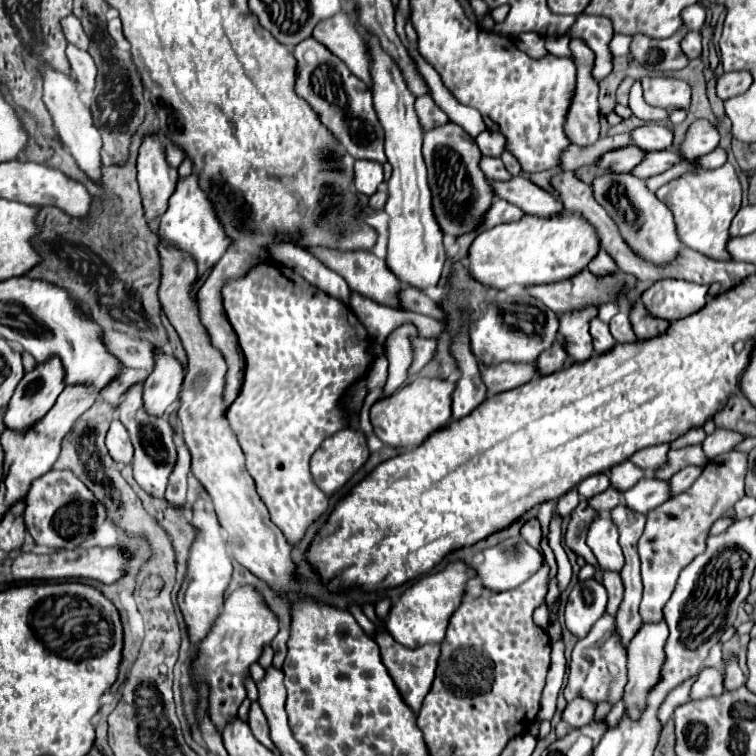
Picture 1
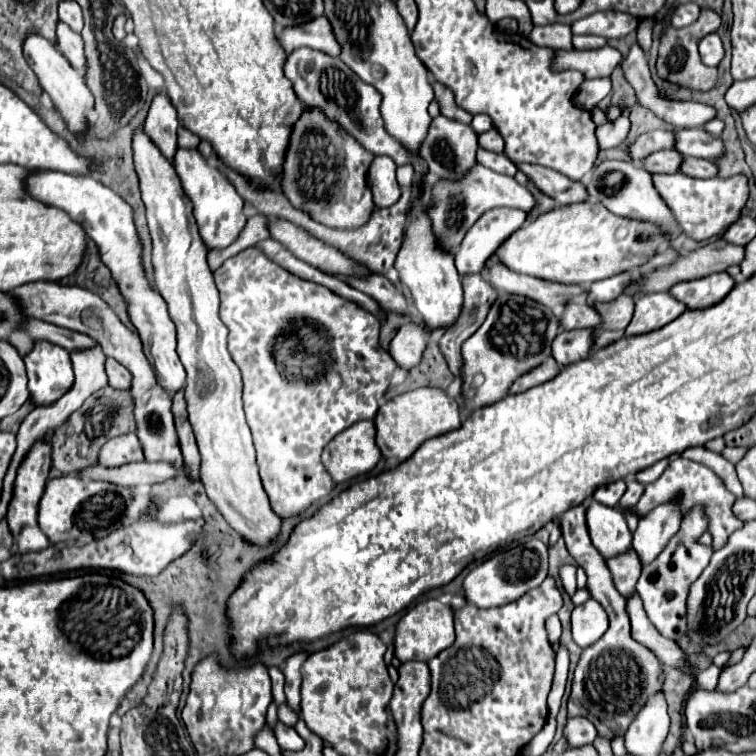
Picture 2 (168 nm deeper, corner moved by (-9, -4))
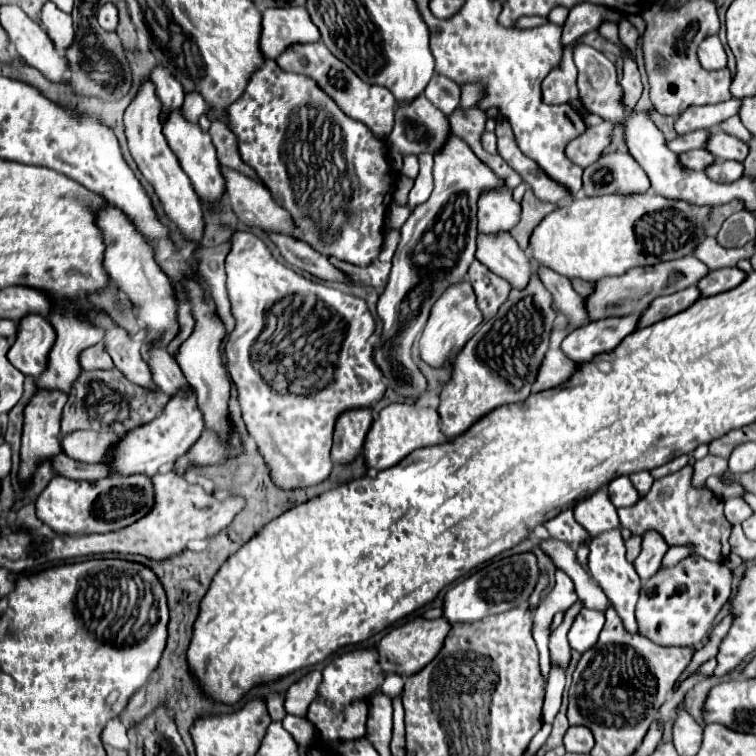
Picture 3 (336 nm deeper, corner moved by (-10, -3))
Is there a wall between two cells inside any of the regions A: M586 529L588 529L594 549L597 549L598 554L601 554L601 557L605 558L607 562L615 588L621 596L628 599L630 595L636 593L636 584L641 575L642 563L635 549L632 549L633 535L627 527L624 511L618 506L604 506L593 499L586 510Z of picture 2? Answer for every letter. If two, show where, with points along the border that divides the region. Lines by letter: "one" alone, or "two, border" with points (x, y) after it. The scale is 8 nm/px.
A: two, border (632, 549), (619, 554), (606, 560)

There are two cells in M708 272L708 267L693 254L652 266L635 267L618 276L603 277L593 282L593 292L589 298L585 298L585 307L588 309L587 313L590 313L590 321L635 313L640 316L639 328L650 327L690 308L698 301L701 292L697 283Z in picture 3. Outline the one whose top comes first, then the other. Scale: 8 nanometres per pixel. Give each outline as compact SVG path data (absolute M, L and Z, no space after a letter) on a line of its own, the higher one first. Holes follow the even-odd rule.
M693 254L652 266L635 267L618 276L603 277L593 282L593 292L589 298L585 298L585 307L590 313L590 321L602 317L625 317L628 313L641 317L655 298L673 295L697 285L708 272L708 267Z
M697 285L690 286L683 291L677 291L673 295L657 297L649 305L648 310L639 318L639 328L650 327L654 323L673 317L692 306L701 297Z

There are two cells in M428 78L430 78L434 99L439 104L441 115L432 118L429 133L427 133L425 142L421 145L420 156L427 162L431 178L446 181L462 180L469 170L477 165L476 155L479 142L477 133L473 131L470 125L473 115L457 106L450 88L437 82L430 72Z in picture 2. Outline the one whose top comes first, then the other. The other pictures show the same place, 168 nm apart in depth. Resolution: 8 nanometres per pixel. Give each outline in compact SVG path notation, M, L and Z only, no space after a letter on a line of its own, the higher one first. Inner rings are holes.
M430 72L428 73L428 78L430 78L430 83L434 91L434 99L439 104L441 115L446 116L446 118L451 118L451 120L457 120L457 122L470 125L473 115L470 115L466 110L457 106L450 88L437 82Z
M440 115L437 118L432 118L429 133L421 145L420 156L427 162L431 178L458 181L462 180L469 170L477 165L478 149L478 135L473 131L471 125Z

